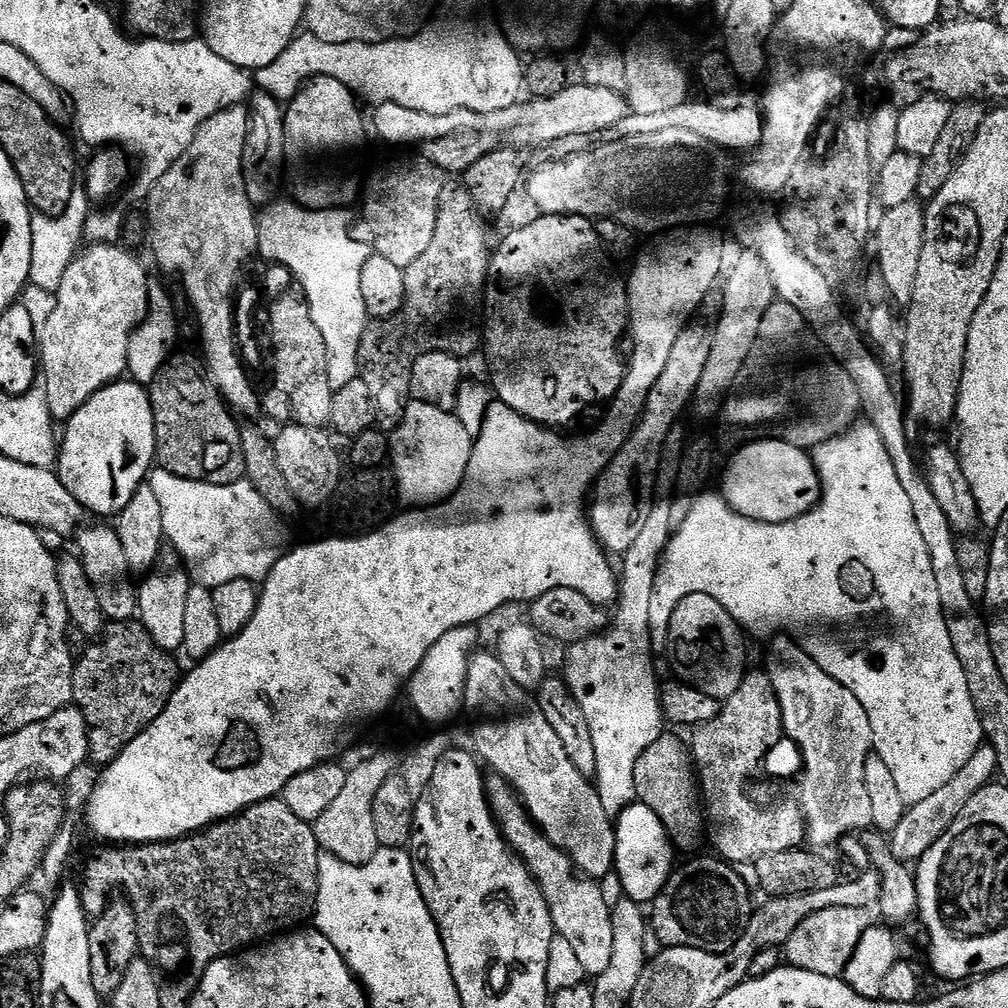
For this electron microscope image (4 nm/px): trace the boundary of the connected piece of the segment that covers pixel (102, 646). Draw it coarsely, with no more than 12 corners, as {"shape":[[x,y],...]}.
{"shape":[[136,618],[109,623],[75,661],[88,760],[107,766],[156,721],[142,670],[173,657]]}

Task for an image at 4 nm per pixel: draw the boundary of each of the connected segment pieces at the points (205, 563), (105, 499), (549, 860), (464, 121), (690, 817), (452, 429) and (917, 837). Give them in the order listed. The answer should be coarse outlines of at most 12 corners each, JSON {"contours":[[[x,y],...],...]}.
{"contours":[[[157,467],[164,539],[192,584],[263,582],[285,547],[247,479]],[[108,384],[66,421],[62,486],[119,517],[154,468],[148,388]],[[495,774],[488,805],[592,978],[610,966],[612,904]],[[575,83],[489,112],[373,103],[378,139],[460,174],[505,142],[604,132],[630,105]],[[661,734],[634,762],[634,790],[673,849],[706,840],[687,743]],[[412,402],[390,436],[399,499],[435,506],[474,439],[455,411]],[[985,742],[970,762],[911,805],[890,833],[896,857],[918,862],[973,794],[993,783]]]}

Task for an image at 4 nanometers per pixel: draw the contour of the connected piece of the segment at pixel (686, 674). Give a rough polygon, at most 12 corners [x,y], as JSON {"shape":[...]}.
{"shape":[[710,594],[678,602],[672,668],[715,700],[744,680],[740,625]]}

